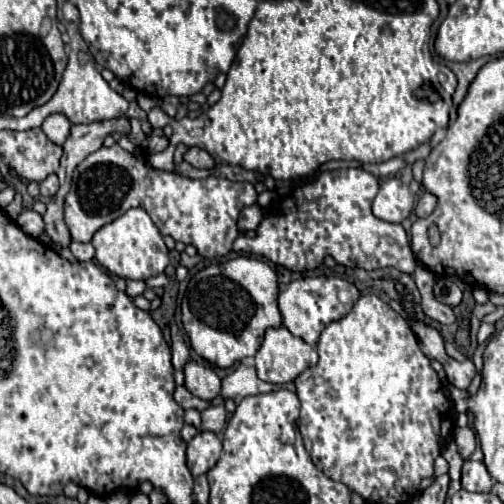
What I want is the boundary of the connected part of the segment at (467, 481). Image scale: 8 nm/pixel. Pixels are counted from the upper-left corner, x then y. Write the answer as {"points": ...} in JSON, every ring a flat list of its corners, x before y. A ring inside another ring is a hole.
{"points":[[464,461,462,467,462,489,488,493,492,487,492,477,482,461]]}

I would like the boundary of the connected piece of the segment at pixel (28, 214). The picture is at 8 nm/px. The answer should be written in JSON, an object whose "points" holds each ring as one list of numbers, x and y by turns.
{"points":[[24,209,24,211,18,215,16,223,18,223,18,227,20,227,26,235,30,235,30,237,38,237,38,235,44,231,42,217,40,217,36,211,32,211,32,209]]}

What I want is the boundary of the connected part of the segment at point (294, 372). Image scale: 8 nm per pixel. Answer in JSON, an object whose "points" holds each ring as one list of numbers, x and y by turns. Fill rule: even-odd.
{"points":[[284,325,276,327,276,329,268,329,266,335,264,335,264,341,256,353,256,371,258,371,258,377,262,381,270,381,270,383,276,383,276,385,282,385,282,383,290,383,294,381,304,369,312,367,318,363,318,353,314,347,310,347,304,339,300,337,294,337]]}

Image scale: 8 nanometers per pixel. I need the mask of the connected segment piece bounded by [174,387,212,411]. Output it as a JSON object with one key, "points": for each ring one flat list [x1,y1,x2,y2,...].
{"points":[[176,387,176,391,174,391,174,399,176,399,176,403,182,405,184,409,198,409,198,411,204,411,206,407,212,405,210,401,204,401,204,399,192,395,186,387]]}

